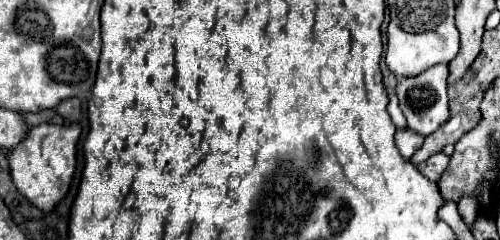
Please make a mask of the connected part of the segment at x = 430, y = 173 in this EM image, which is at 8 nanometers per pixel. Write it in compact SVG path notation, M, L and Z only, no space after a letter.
M438 152L434 156L430 156L426 162L418 164L418 170L430 180L430 182L438 182L438 178L442 176L442 172L446 170L450 158L444 152Z

